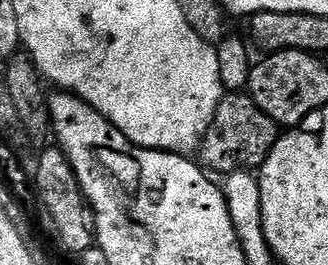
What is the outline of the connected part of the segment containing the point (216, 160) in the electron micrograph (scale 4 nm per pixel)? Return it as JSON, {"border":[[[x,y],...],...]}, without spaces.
{"border":[[[230,91],[216,107],[216,115],[202,136],[200,161],[211,174],[229,175],[235,171],[258,171],[268,159],[272,147],[278,141],[280,127],[249,95],[242,91]]]}

